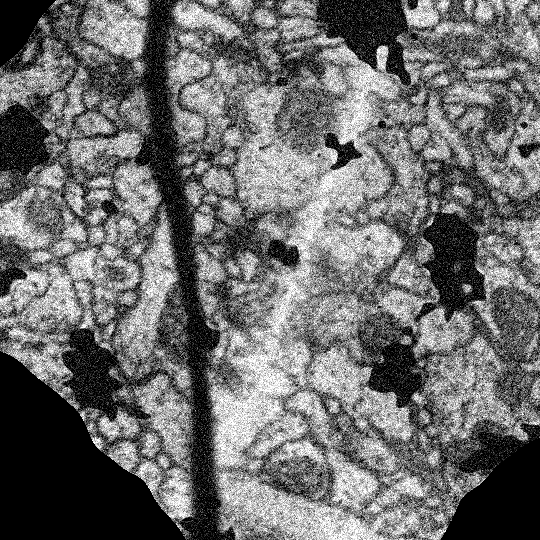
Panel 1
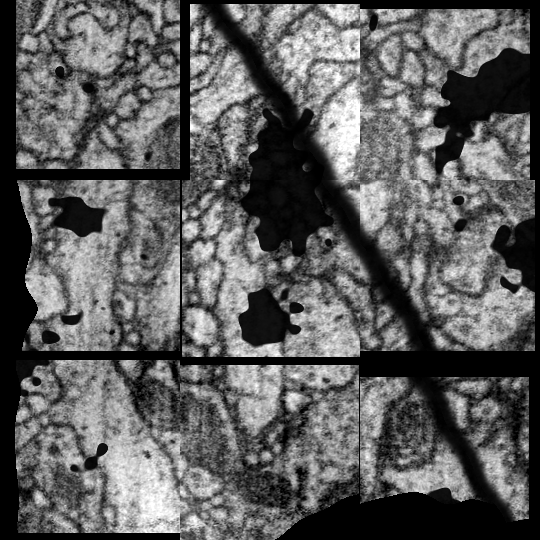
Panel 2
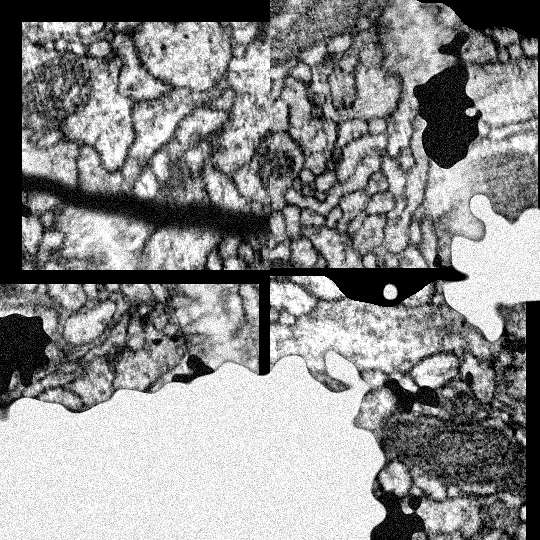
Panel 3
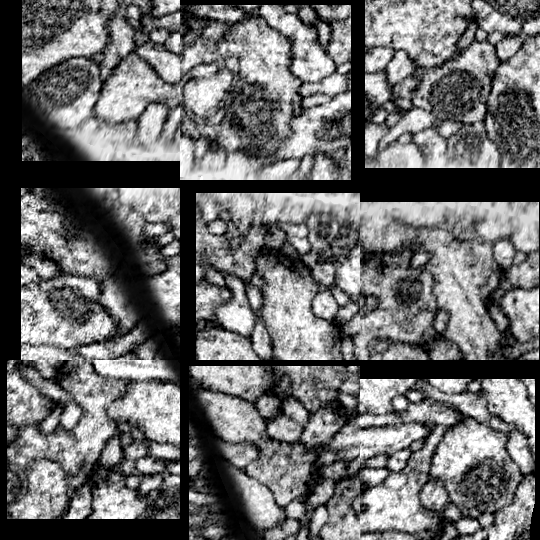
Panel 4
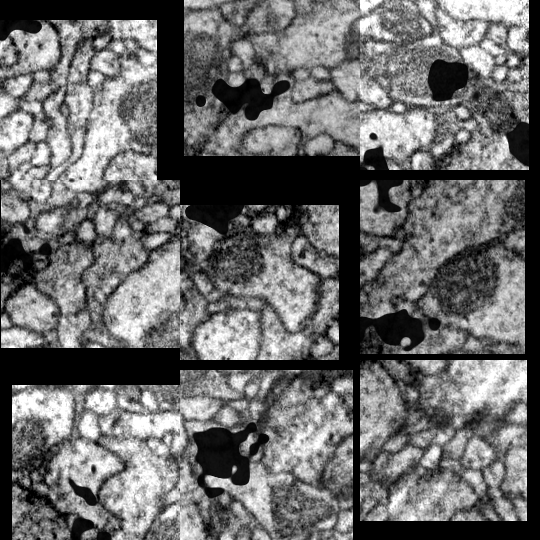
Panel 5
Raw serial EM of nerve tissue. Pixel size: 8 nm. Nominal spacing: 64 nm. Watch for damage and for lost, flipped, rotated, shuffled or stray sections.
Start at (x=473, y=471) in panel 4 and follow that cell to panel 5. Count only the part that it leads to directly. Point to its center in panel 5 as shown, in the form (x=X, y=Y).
(x=27, y=425)

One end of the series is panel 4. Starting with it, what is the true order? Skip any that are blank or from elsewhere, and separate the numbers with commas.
4, 1, 2, 5, 3

